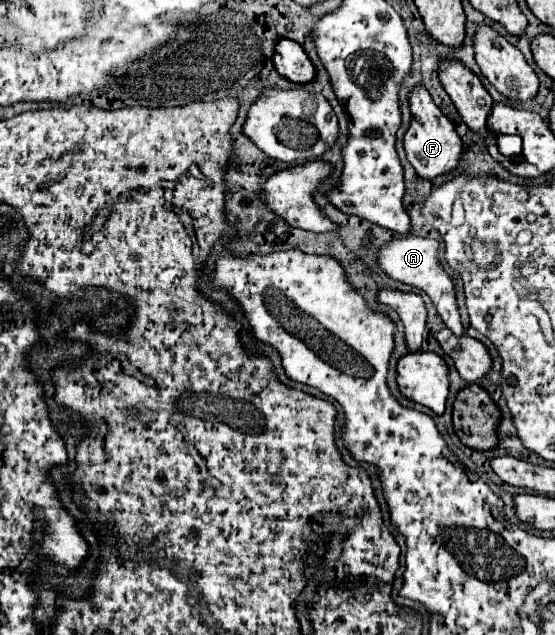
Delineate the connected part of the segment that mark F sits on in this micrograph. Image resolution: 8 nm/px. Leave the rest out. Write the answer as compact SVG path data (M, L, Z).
M419 86L415 92L411 92L409 100L411 100L413 120L405 134L405 152L407 152L407 160L411 162L415 172L425 180L433 180L441 174L457 170L461 156L463 156L463 142L457 136L455 126L435 106L435 102L431 100L429 92L423 86Z

